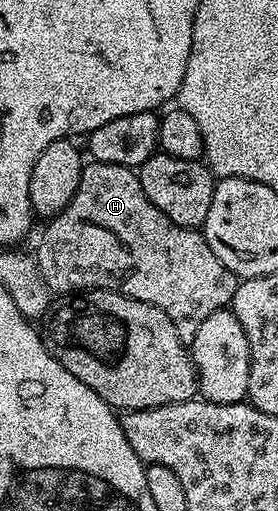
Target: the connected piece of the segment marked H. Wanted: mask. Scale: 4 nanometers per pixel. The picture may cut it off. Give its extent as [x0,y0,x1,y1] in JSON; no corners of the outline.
[34,162,238,345]

